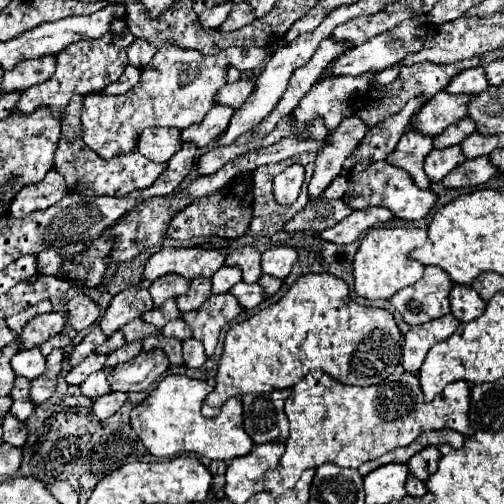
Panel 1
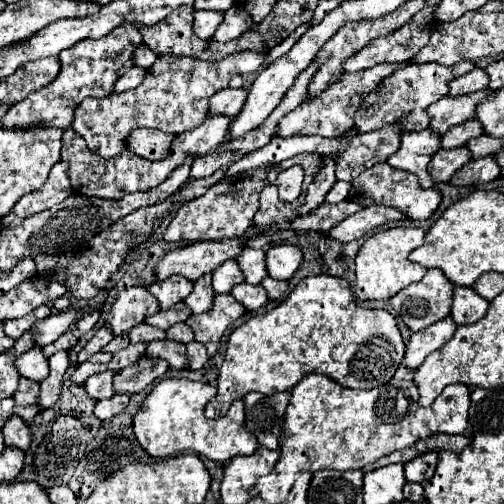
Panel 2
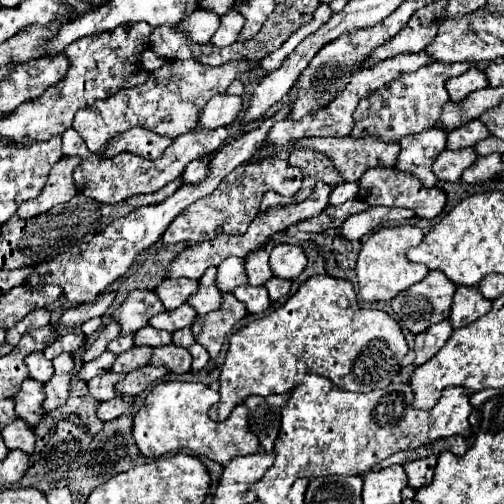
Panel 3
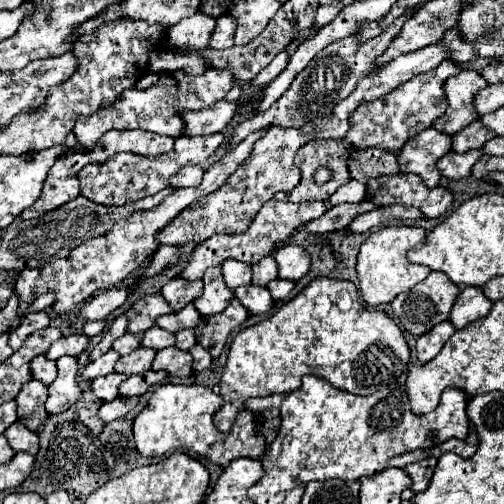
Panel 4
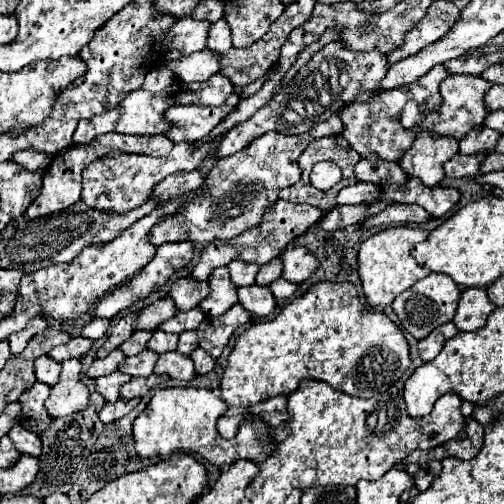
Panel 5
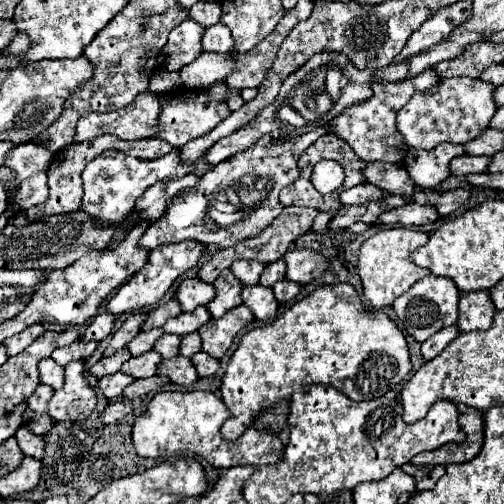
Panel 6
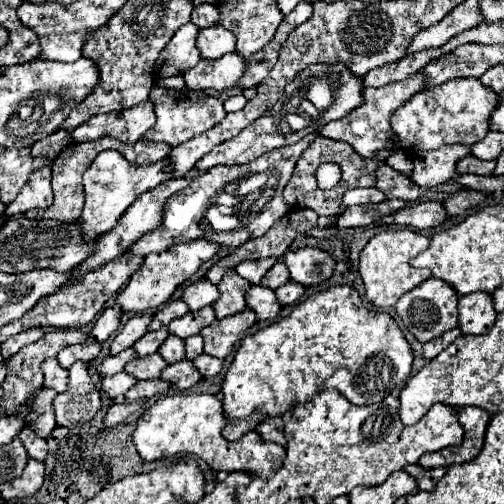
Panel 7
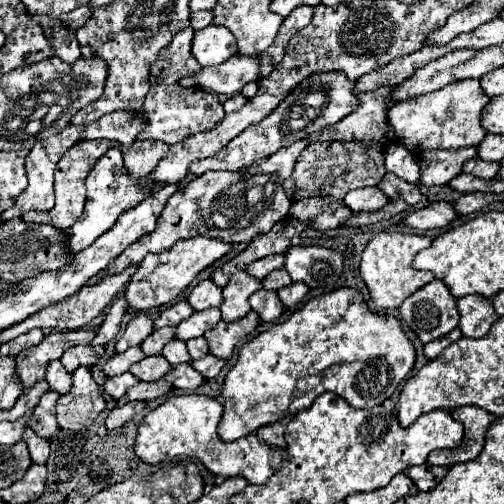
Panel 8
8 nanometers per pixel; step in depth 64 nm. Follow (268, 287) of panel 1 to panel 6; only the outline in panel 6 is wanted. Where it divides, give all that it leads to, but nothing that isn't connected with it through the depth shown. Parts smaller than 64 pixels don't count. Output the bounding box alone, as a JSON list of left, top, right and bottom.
[272,280,300,302]

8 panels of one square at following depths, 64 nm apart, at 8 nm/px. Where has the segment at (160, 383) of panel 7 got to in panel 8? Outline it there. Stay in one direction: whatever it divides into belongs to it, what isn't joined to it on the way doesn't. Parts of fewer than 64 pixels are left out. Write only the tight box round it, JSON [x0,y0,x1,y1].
[126,380,172,400]

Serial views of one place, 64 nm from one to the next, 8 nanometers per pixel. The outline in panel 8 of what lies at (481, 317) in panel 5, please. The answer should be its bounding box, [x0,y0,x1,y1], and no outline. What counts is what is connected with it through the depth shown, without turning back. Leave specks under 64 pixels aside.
[458,296,498,338]

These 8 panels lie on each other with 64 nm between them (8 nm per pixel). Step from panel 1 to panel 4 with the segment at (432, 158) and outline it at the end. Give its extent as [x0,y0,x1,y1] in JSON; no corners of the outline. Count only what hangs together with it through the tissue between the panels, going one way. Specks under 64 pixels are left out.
[438,150,482,180]

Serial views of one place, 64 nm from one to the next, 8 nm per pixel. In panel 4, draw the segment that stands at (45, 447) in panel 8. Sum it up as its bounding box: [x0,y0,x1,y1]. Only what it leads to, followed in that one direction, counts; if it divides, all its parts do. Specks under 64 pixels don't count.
[4,422,38,454]

